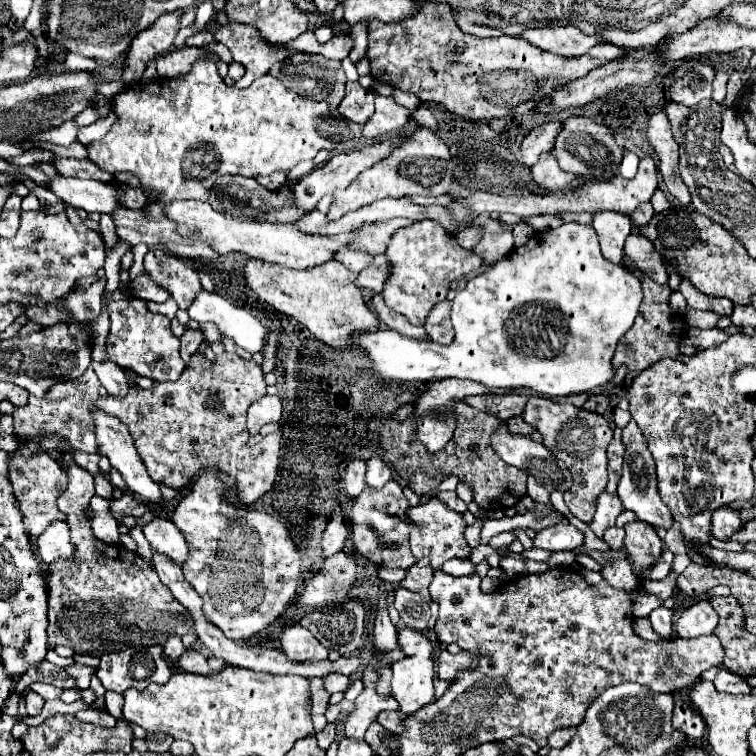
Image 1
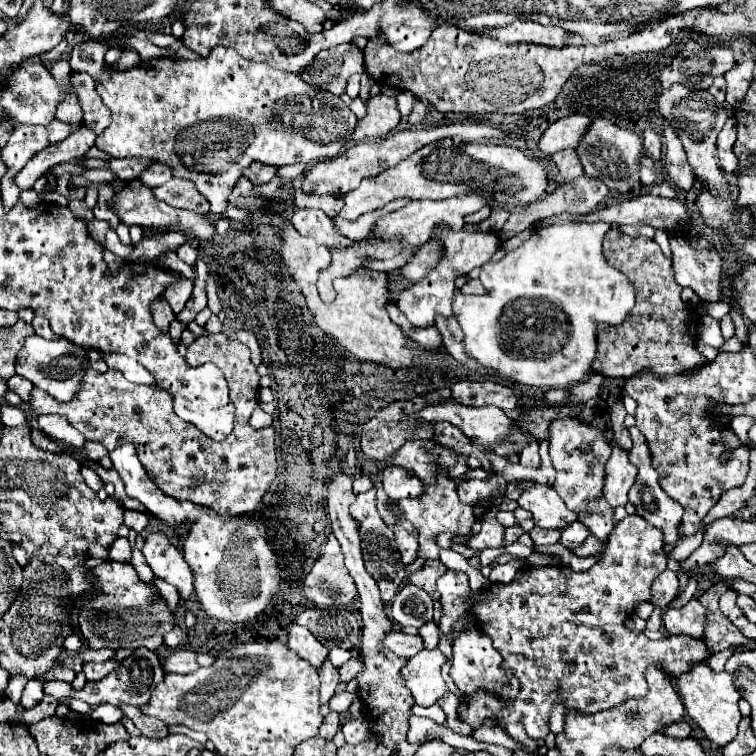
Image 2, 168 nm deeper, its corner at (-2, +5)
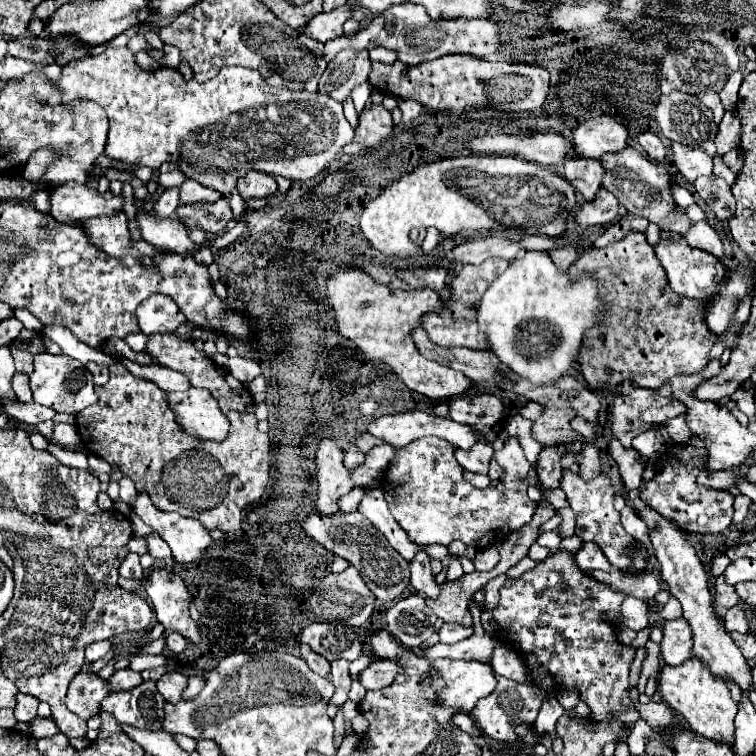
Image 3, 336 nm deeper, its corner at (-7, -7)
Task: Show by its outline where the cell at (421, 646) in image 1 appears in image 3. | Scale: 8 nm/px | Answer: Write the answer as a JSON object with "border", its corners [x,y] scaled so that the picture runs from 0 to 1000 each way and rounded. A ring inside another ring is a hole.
{"border":[[[586,825],[586,831],[581,833],[581,844],[589,852],[599,852],[599,849],[615,847],[623,839],[626,839],[626,831],[615,831],[615,828],[607,828],[607,825]]]}

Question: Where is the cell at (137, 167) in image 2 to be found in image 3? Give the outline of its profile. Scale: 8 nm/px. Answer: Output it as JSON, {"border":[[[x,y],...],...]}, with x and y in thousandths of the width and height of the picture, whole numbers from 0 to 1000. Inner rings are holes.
{"border":[[[213,217],[210,222],[213,233],[210,233],[210,243],[218,246],[218,249],[226,249],[226,246],[239,246],[247,233],[239,228],[239,222],[234,217]]]}

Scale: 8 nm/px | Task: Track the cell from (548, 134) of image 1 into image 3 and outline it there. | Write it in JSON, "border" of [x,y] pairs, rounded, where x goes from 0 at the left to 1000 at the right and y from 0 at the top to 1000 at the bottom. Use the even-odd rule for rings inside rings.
{"border":[[[792,153],[792,156],[782,156],[782,159],[771,161],[761,172],[758,190],[761,190],[761,201],[766,209],[795,209],[798,204],[821,201],[824,196],[829,196],[829,183],[832,183],[832,175],[821,161],[816,161],[811,153]]]}

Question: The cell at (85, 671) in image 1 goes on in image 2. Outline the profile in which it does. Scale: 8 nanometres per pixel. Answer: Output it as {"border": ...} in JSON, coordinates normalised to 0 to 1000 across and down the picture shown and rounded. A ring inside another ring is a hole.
{"border":[[[114,876],[114,878],[108,881],[108,889],[114,892],[114,899],[116,899],[116,902],[130,902],[130,899],[135,899],[138,894],[143,894],[153,881],[156,881],[156,876],[132,876],[132,878]]]}

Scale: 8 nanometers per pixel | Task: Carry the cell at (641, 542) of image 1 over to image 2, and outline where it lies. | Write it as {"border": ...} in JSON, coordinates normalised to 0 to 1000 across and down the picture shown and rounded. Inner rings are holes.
{"border":[[[839,680],[828,683],[812,696],[796,738],[775,757],[759,757],[751,749],[693,749],[683,757],[677,770],[648,772],[640,783],[627,786],[614,757],[590,754],[577,772],[585,799],[585,817],[579,825],[585,839],[595,839],[611,812],[624,804],[630,823],[635,823],[635,833],[651,844],[653,857],[664,865],[664,884],[677,886],[688,899],[688,918],[677,931],[664,931],[659,921],[648,921],[648,915],[627,915],[627,921],[611,923],[611,931],[606,934],[606,950],[622,958],[624,966],[635,963],[640,952],[653,952],[656,958],[690,955],[696,971],[706,979],[714,979],[725,974],[728,942],[741,929],[746,931],[749,942],[783,944],[804,939],[831,923],[847,923],[857,915],[852,892],[860,878],[876,884],[884,889],[884,894],[897,897],[902,889],[907,889],[907,884],[913,884],[913,878],[931,876],[939,868],[931,844],[918,847],[915,841],[878,841],[862,849],[852,841],[852,836],[836,836],[828,831],[828,817],[839,810],[839,802],[862,791],[862,770],[881,754],[881,741],[884,735],[878,730],[876,704],[870,704],[862,693],[854,693],[849,683]]]}

